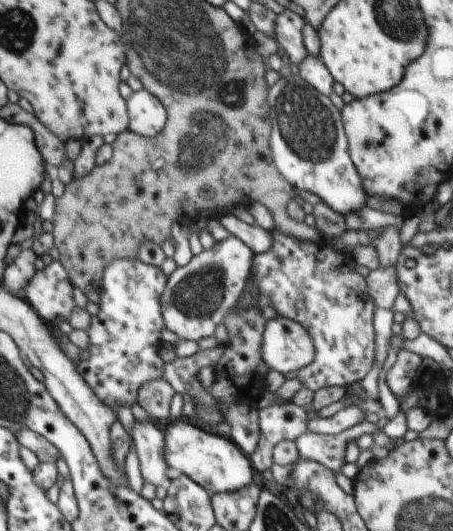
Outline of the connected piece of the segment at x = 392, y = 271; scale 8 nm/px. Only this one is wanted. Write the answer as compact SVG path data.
M396 266L372 269L365 281L367 282L368 294L372 297L375 306L391 310L396 296L401 292Z

